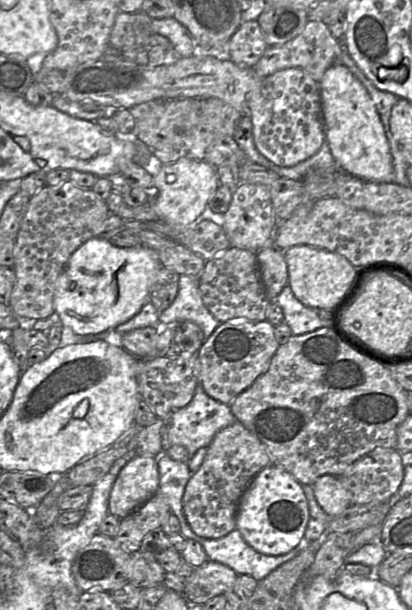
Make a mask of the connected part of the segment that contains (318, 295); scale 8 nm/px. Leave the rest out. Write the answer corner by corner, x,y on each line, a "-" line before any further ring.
308,245
292,246
284,251
288,266
288,285
294,296
312,309
330,310
345,294
354,275
354,267
345,257

